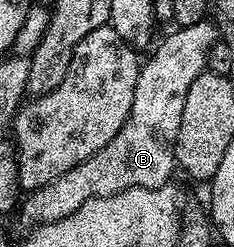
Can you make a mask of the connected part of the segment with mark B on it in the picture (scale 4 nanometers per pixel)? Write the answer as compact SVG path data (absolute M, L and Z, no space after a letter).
M205 19L193 25L173 28L173 33L147 54L148 61L146 57L140 66L138 87L134 87L134 103L130 103L130 115L126 115L126 123L122 123L118 135L114 135L114 139L110 139L110 143L106 143L102 151L90 155L90 159L78 163L78 167L70 167L66 175L58 175L58 179L46 183L40 189L31 190L25 196L28 198L24 197L18 205L22 224L28 225L27 227L49 225L58 219L66 219L66 215L74 215L74 211L78 211L78 207L82 207L82 203L90 199L102 199L131 189L160 189L173 180L172 169L177 168L176 136L182 123L186 91L190 91L190 83L194 83L194 79L198 79L198 75L205 72L210 47L218 40L218 33L210 21Z

